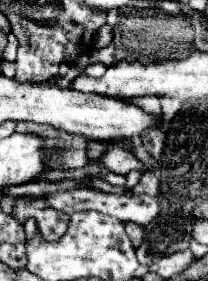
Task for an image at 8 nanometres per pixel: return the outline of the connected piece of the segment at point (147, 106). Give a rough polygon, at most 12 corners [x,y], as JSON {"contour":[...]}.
{"contour":[[156,96],[124,98],[138,104],[146,112],[160,114],[160,100]]}

